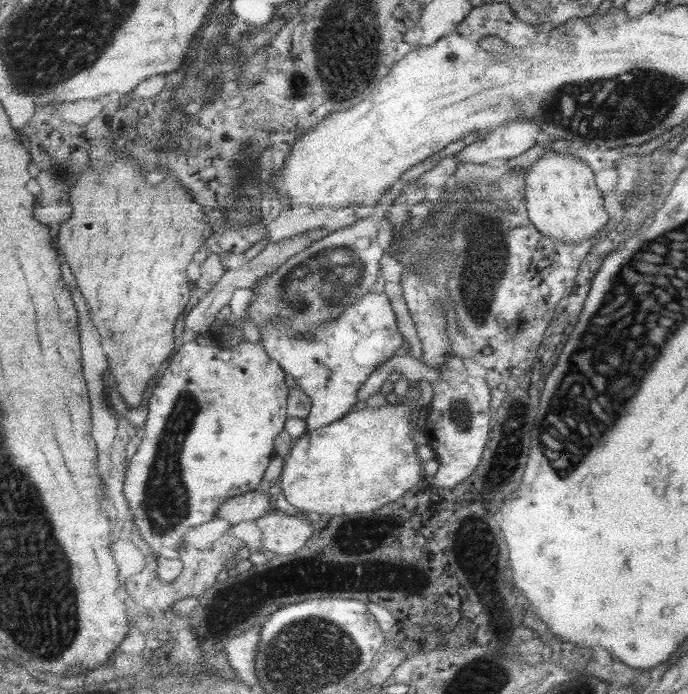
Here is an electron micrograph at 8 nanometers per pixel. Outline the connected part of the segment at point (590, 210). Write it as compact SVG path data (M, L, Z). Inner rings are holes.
M551 151L537 160L525 174L527 179L527 212L531 222L545 234L563 242L589 240L609 223L603 212L603 196L593 184L591 168L583 158L571 152Z

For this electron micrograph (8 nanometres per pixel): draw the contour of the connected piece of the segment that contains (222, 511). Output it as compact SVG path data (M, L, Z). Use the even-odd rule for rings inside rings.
M251 491L226 500L219 508L217 518L224 518L231 524L257 520L274 507L267 493Z

